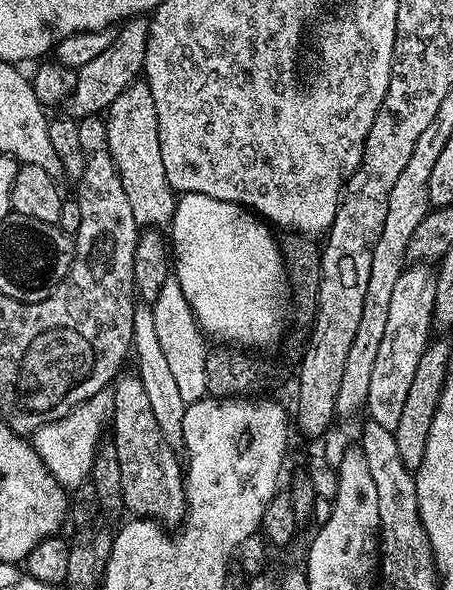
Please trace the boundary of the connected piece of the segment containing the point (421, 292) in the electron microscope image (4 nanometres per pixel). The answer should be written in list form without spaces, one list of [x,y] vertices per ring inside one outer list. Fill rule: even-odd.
[[[425,262],[407,266],[399,274],[399,282],[395,282],[395,291],[391,293],[391,307],[387,310],[387,330],[383,330],[383,342],[379,342],[379,354],[375,357],[374,368],[371,369],[371,383],[365,403],[368,415],[374,420],[395,422],[399,414],[403,414],[411,381],[415,379],[415,366],[419,366],[419,358],[429,345],[434,331],[436,285],[437,273]]]

